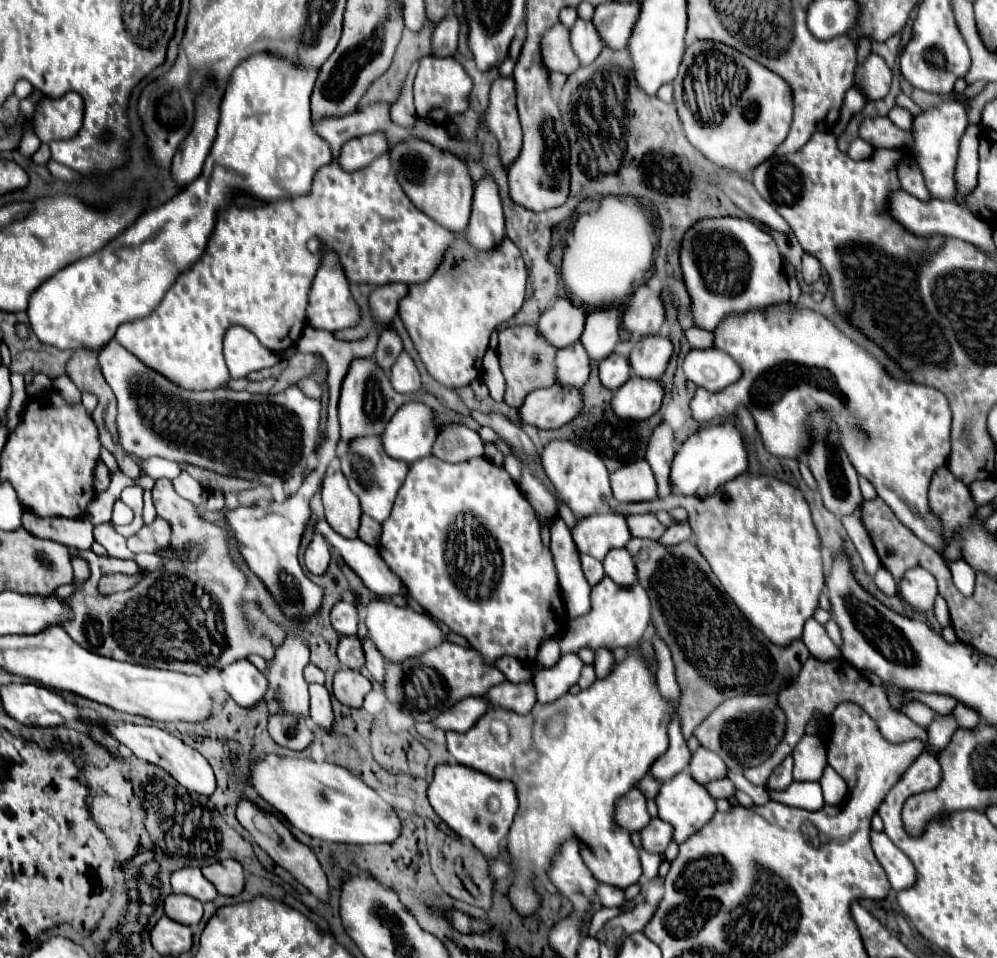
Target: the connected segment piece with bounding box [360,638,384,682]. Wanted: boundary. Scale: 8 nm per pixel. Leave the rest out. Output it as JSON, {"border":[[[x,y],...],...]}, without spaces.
{"border":[[[360,638],[364,654],[366,654],[366,666],[372,672],[372,676],[382,682],[384,680],[384,656],[380,654],[380,650],[376,650],[376,646],[370,642],[370,638]]]}

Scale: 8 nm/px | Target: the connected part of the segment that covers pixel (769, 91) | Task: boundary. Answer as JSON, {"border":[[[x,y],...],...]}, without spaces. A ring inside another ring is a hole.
{"border":[[[696,40],[696,54],[704,54],[712,62],[708,86],[704,86],[702,96],[696,94],[696,110],[692,110],[688,94],[684,94],[684,86],[672,82],[674,104],[686,138],[710,162],[744,176],[768,160],[784,142],[792,122],[792,90],[780,76],[720,42]]]}

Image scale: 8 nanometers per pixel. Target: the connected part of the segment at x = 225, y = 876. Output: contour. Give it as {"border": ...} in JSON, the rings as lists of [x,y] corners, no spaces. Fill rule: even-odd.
{"border":[[[224,860],[204,866],[202,874],[216,886],[218,894],[238,896],[244,888],[244,872],[236,860]]]}

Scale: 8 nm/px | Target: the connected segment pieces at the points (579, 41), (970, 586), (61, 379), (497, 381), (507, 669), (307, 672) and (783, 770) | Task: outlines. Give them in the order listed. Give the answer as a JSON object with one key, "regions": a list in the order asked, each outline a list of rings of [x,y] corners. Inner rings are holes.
{"regions":[[[[580,18],[570,28],[570,42],[572,42],[574,54],[580,60],[580,66],[592,64],[594,58],[604,48],[604,44],[602,44],[596,28],[592,26],[592,22],[586,22],[586,20],[580,20]]],[[[956,560],[950,564],[950,570],[952,570],[952,578],[954,578],[956,588],[964,596],[970,596],[974,592],[974,576],[976,576],[972,566],[968,566],[968,562],[964,562],[964,560]]],[[[56,376],[56,378],[52,378],[52,386],[54,386],[54,390],[56,390],[64,400],[68,400],[68,402],[72,402],[72,404],[80,402],[80,392],[78,392],[78,388],[72,384],[72,380],[70,380],[68,376]]],[[[486,350],[484,356],[484,370],[482,370],[482,380],[490,388],[490,396],[496,402],[504,402],[504,390],[506,390],[506,380],[498,364],[498,354],[494,350]]],[[[502,656],[502,658],[498,658],[498,660],[494,662],[494,666],[496,666],[498,670],[502,670],[510,682],[522,682],[522,680],[532,678],[530,666],[528,666],[524,660],[518,660],[518,658],[512,658],[512,656]]],[[[308,664],[304,668],[304,680],[306,682],[320,682],[320,684],[324,684],[324,672],[320,668],[316,668],[314,664]]],[[[788,756],[788,758],[784,758],[784,762],[780,766],[776,766],[772,776],[768,778],[766,790],[768,792],[774,792],[774,790],[780,792],[780,790],[786,790],[792,782],[794,782],[794,778],[792,778],[792,756]]]]}

